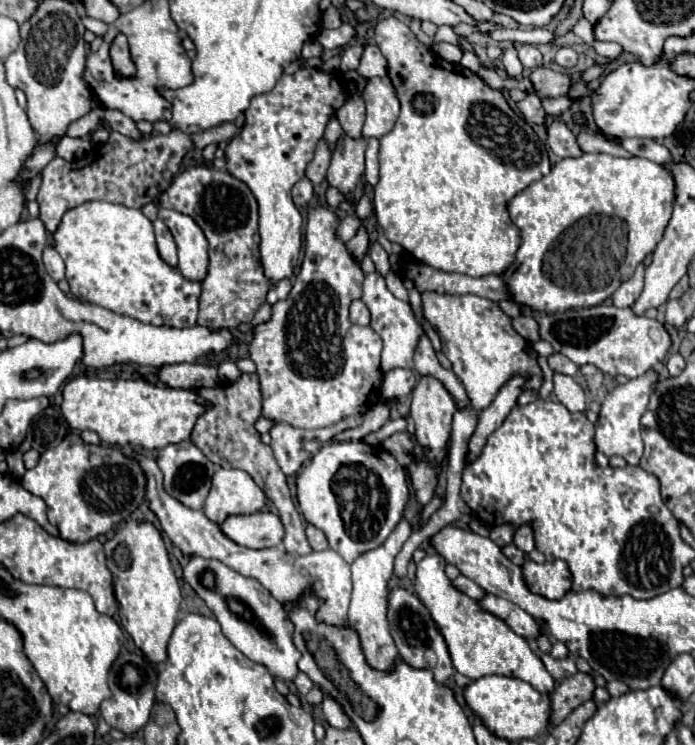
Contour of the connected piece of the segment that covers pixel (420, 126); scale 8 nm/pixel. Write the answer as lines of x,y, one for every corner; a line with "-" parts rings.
393,16
381,20
375,26
375,42
389,62
389,80
401,102
399,120
393,130
379,140
381,172
373,194
377,222
391,242
397,242
415,260
431,268
473,278
505,274
521,246
521,230
511,222
507,204
543,176
539,170
549,170
545,144
537,138
533,128
509,108
499,90
489,88
477,74
461,64
445,62
433,50
427,50
405,22

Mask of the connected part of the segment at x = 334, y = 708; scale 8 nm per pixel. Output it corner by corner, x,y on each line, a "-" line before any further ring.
325,698
323,700
323,714
325,714
325,720
329,722
329,726
353,728
351,720
345,716
345,712
339,708
339,704
333,698

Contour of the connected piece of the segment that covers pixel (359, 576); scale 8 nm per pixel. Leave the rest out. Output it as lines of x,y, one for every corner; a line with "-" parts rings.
401,520
391,532
391,536
377,548
363,552
353,564
353,594
351,594
351,606
349,606
349,622
351,626
359,632
361,638
361,648
365,652
367,662
373,668
379,670
389,670
395,664
397,658
397,648
389,632
389,622
387,622
387,608
389,608
389,578
393,574
393,560
401,552
405,540
411,536
411,524
407,520

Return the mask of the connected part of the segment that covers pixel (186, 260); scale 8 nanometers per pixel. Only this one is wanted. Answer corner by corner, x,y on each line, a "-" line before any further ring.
159,208
159,218
169,226
177,242
177,250
179,250
177,268
185,278
201,282
207,274
207,264
209,264
209,256
207,256
209,242
203,230
191,216
177,210

